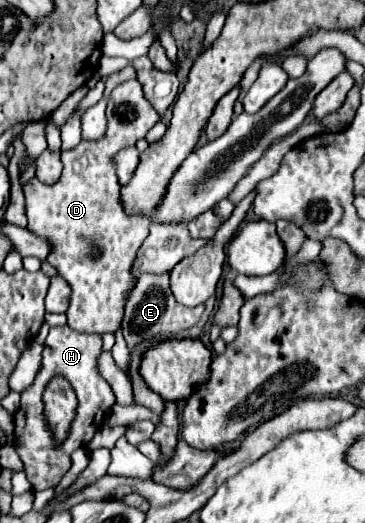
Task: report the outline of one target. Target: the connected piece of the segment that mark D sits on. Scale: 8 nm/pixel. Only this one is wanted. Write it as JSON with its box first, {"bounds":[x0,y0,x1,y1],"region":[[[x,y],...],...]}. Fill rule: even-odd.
{"bounds":[25,79,159,333],"region":[[[137,79],[125,81],[113,89],[107,101],[107,131],[97,141],[83,139],[77,147],[69,151],[61,151],[63,161],[63,173],[55,185],[43,185],[38,179],[33,178],[25,187],[25,213],[29,219],[27,229],[35,233],[37,237],[43,237],[49,243],[49,255],[47,261],[57,269],[57,273],[69,283],[71,297],[69,297],[69,309],[67,309],[67,325],[79,333],[115,333],[121,327],[123,317],[123,301],[127,289],[131,289],[131,263],[135,259],[135,253],[143,239],[149,235],[149,217],[145,215],[129,215],[125,213],[125,205],[121,199],[121,185],[117,181],[115,169],[111,169],[111,157],[123,149],[135,145],[139,139],[147,135],[147,131],[159,121],[159,115],[151,107],[151,103],[145,99],[141,83]],[[97,243],[103,251],[101,259],[91,259],[89,249]]]}

